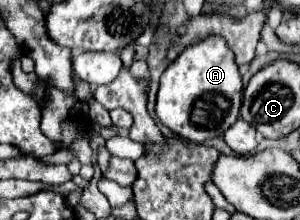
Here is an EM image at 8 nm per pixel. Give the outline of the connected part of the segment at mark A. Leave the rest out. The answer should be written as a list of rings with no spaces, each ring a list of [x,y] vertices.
[[[208,37],[200,45],[192,45],[180,53],[176,61],[160,77],[160,89],[156,99],[156,115],[162,125],[166,125],[176,135],[204,143],[212,137],[222,137],[224,131],[236,121],[240,111],[242,79],[238,65],[234,63],[232,51],[218,41],[218,37]]]

